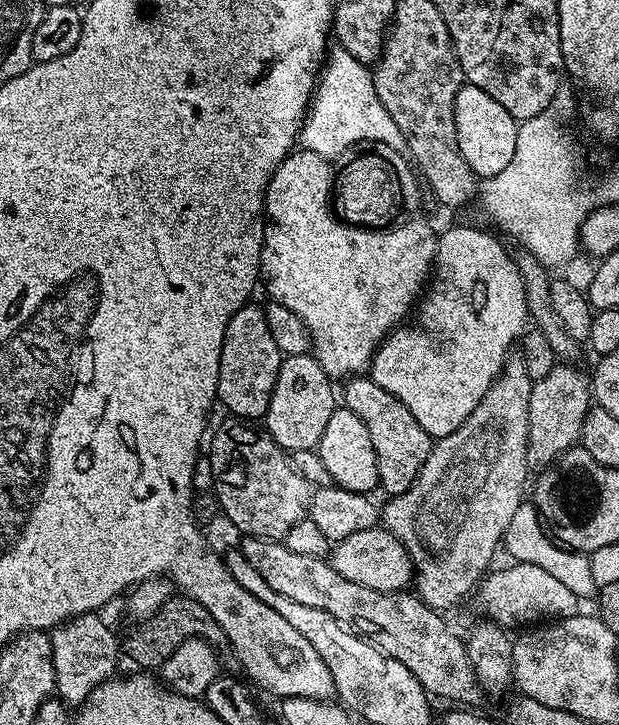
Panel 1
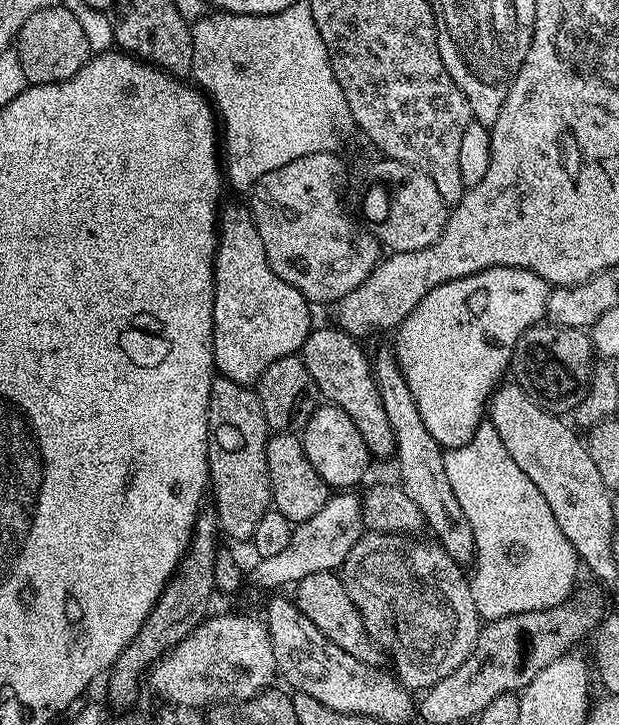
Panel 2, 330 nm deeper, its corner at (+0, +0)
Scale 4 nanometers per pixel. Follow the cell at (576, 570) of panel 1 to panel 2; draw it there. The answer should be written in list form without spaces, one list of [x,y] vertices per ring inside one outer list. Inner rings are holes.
[[[482,422],[466,446],[445,451],[444,461],[446,478],[450,478],[454,495],[466,510],[466,518],[470,518],[470,530],[474,530],[476,558],[470,583],[474,606],[481,617],[485,621],[497,620],[510,614],[544,612],[565,603],[573,595],[576,571],[581,571],[582,561],[570,538],[554,522],[542,490],[518,470],[514,458],[502,446],[498,430],[491,422]],[[516,520],[532,520],[522,530],[526,544],[518,550],[510,542]]]

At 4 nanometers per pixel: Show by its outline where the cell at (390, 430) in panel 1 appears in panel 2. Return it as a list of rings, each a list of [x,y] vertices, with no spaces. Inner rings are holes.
[[[313,327],[308,333],[302,349],[304,365],[310,370],[314,382],[318,386],[321,397],[327,403],[337,404],[350,418],[354,418],[354,426],[358,426],[358,434],[366,441],[369,457],[391,457],[396,451],[396,438],[386,416],[386,406],[382,404],[382,394],[376,385],[376,378],[372,373],[372,362],[369,353],[359,339],[343,332],[341,328]]]

